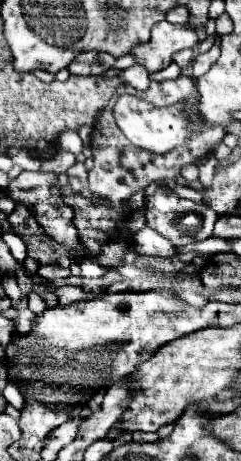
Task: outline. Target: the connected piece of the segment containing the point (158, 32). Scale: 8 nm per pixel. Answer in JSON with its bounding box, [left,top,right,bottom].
[131,21,199,73]

